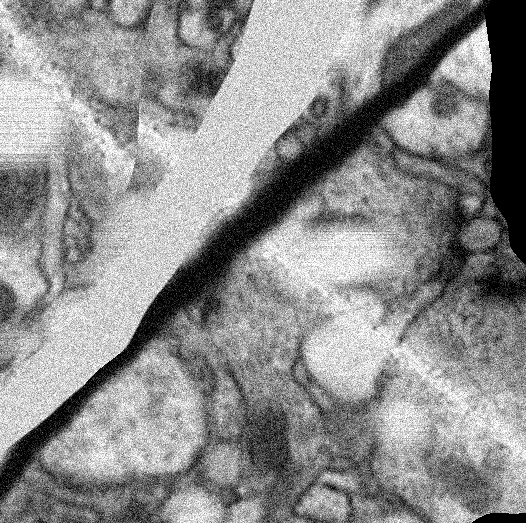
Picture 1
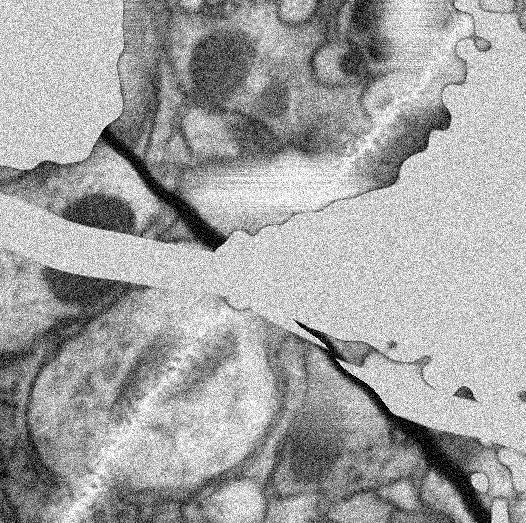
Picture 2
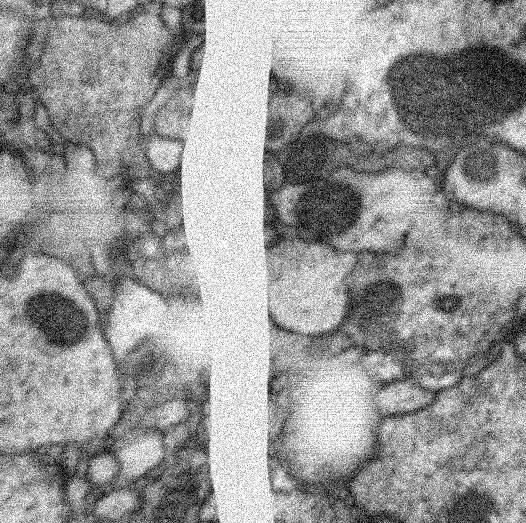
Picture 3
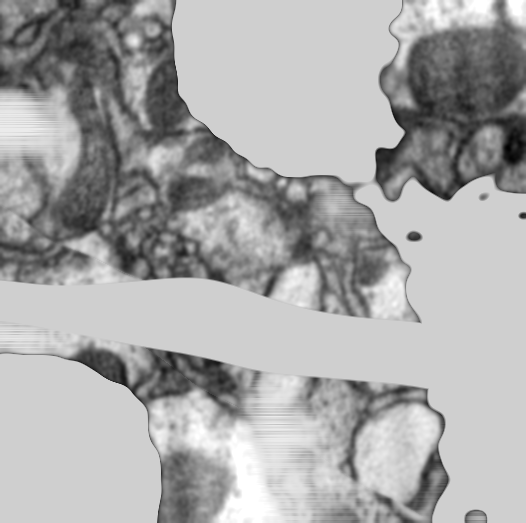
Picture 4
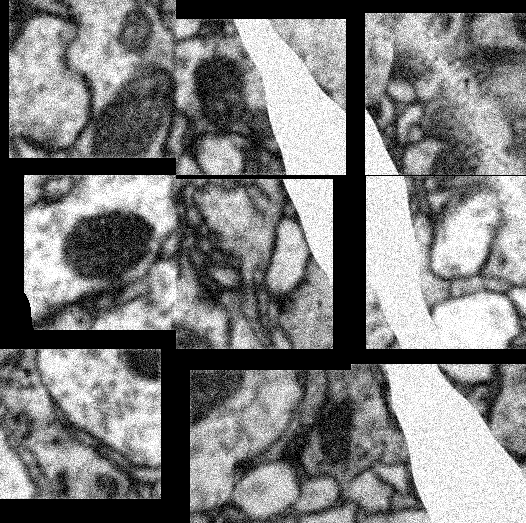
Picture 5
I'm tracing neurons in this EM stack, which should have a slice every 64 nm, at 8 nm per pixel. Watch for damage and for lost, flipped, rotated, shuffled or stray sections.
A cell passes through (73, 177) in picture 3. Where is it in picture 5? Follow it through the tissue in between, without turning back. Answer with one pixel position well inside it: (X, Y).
(240, 229)

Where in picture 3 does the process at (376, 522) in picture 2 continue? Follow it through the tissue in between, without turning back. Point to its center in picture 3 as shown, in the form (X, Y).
(309, 515)

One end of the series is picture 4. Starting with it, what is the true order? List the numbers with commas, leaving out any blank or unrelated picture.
4, 2, 5, 1, 3

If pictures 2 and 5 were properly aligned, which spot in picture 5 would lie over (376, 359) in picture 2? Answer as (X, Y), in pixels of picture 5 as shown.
(444, 308)

